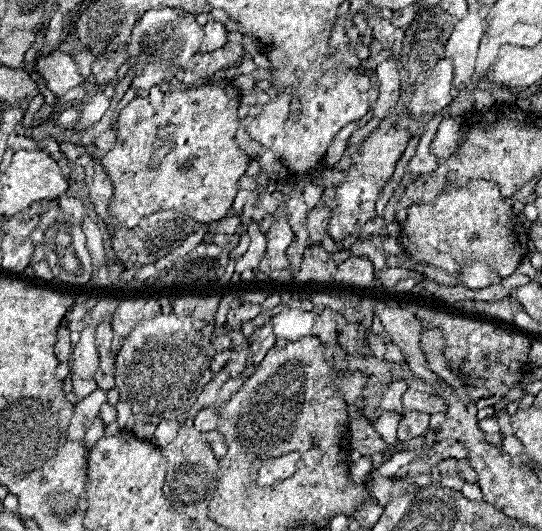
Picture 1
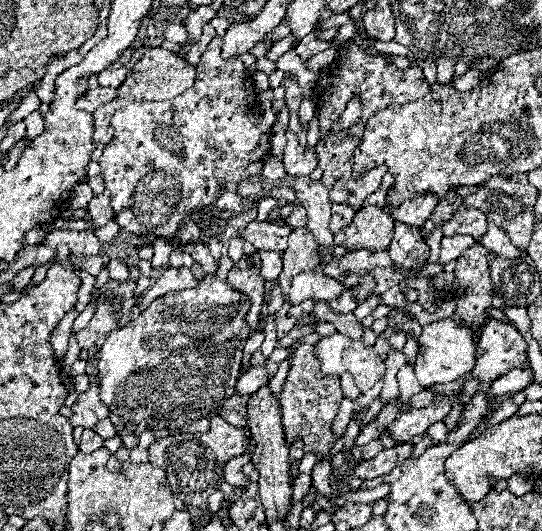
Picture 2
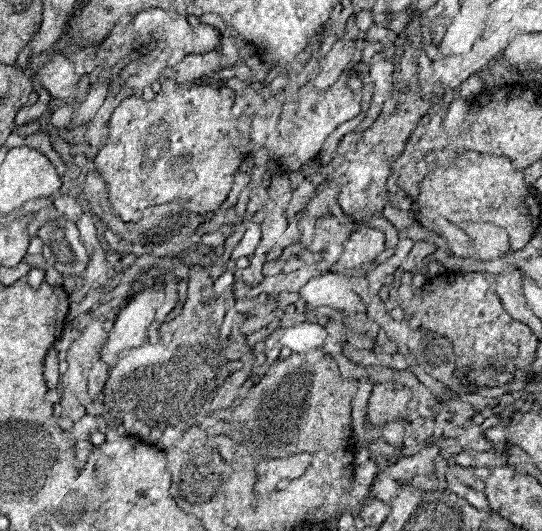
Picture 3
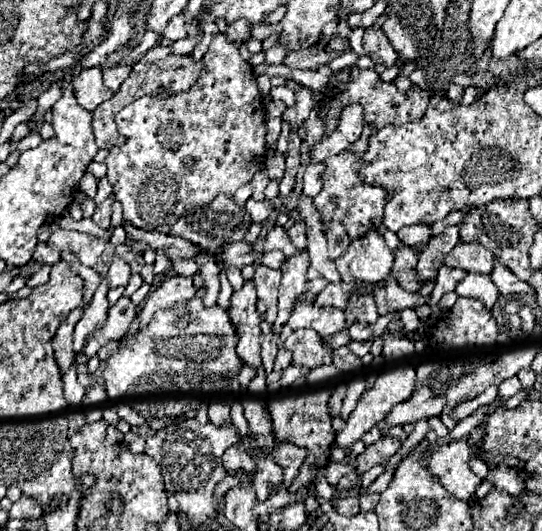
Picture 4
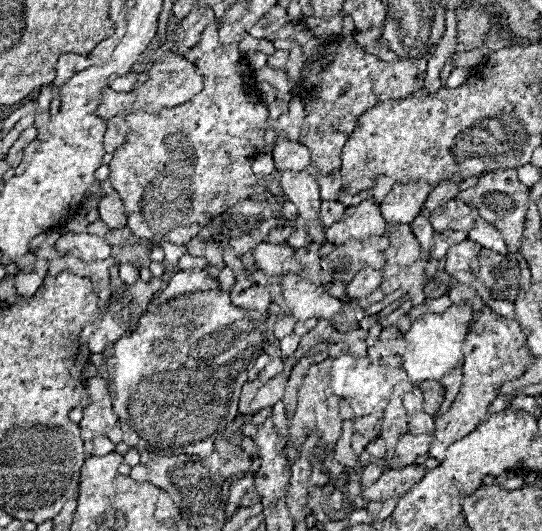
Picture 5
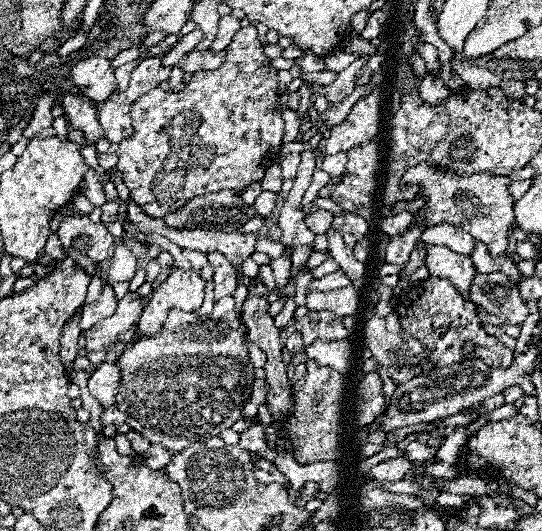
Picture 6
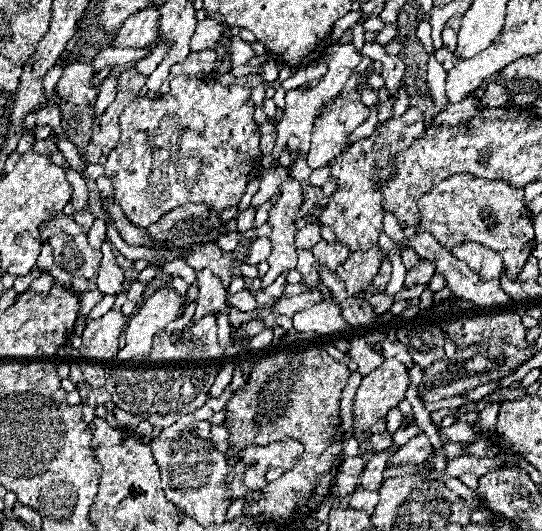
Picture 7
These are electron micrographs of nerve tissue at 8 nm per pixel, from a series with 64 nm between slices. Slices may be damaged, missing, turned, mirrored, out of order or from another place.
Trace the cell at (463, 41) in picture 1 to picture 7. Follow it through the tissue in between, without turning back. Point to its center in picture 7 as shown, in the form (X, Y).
(484, 21)

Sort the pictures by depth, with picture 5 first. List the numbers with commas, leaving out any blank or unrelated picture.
5, 2, 4, 6, 7, 3, 1

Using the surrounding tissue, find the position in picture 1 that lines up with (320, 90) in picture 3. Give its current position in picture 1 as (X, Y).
(327, 88)

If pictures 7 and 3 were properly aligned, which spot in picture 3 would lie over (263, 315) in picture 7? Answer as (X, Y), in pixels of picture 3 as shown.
(269, 288)

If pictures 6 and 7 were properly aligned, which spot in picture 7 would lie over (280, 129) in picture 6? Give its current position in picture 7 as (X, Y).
(261, 140)

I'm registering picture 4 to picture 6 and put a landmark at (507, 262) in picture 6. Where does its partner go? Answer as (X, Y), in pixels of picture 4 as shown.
(532, 288)

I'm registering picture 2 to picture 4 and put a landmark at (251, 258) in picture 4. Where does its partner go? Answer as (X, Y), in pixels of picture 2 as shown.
(252, 237)

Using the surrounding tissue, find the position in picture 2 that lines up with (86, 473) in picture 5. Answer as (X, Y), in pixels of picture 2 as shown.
(76, 469)

